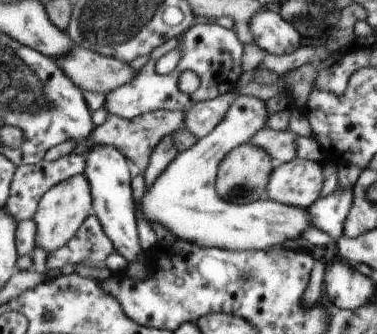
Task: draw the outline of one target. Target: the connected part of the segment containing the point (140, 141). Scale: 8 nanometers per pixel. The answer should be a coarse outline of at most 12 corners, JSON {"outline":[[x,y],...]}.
{"outline":[[166,109],[133,119],[107,113],[71,154],[91,146],[124,147],[143,173],[151,152],[182,127],[182,111]]}

